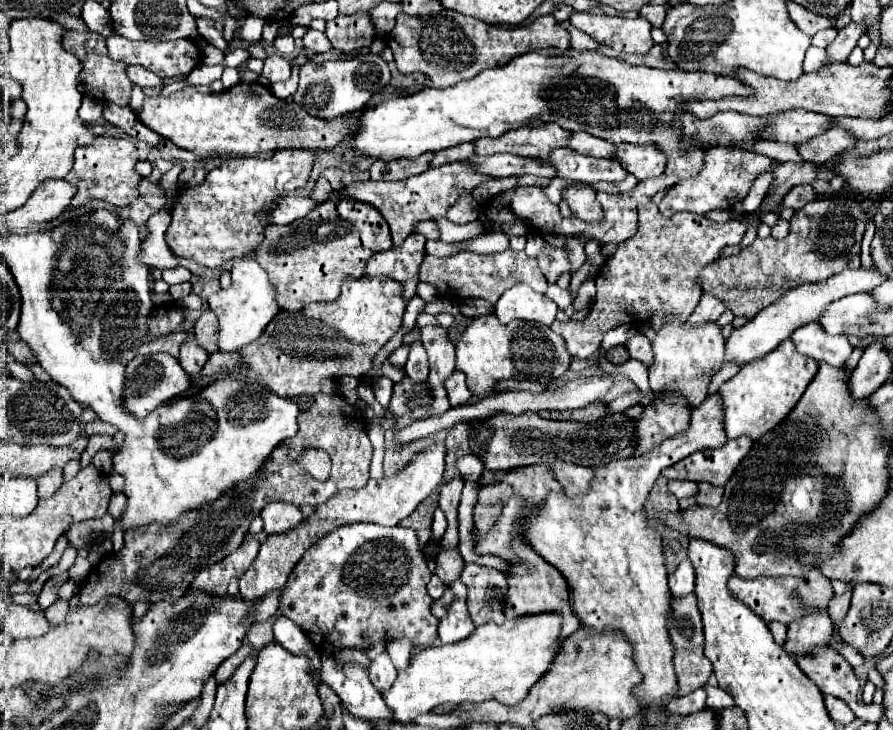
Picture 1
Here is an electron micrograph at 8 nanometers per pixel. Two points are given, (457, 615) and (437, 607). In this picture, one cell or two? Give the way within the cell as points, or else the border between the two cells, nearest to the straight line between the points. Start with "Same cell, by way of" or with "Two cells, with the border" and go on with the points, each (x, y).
Two cells, with the border (440, 619), (442, 619), (448, 613), (449, 607), (452, 605), (452, 602), (454, 601), (454, 593), (452, 592), (452, 589), (449, 586)

